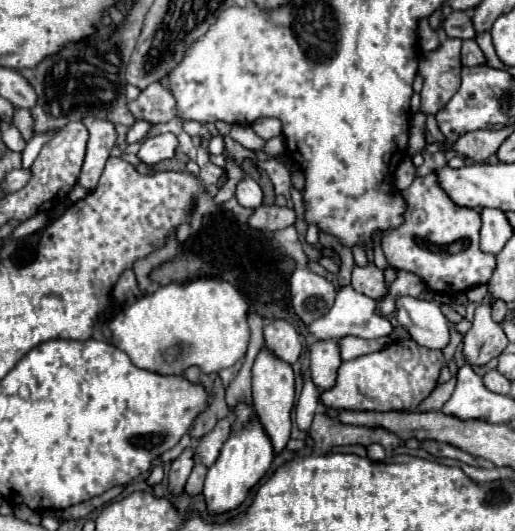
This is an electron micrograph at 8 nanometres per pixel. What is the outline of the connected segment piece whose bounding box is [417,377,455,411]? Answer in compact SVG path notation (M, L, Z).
M455 377L445 385L437 385L433 389L433 393L417 407L417 411L439 411L447 403L447 399L451 397L453 387L455 387Z

